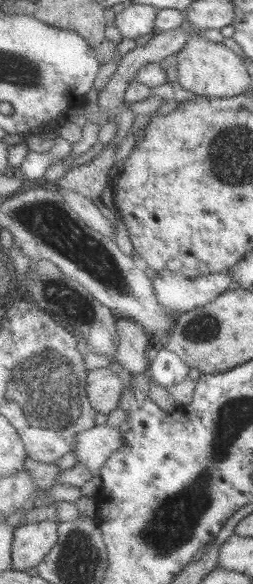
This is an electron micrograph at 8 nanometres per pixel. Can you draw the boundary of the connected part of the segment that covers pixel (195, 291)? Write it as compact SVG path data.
M171 270L152 273L160 305L172 314L204 307L235 287L231 271L192 278Z

